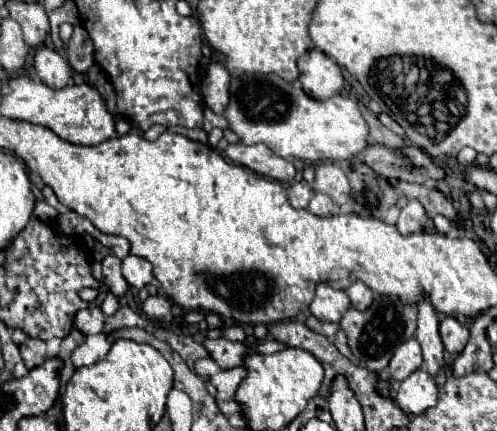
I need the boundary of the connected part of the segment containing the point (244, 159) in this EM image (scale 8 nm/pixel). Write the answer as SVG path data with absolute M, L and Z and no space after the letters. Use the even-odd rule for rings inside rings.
M234 143L226 147L226 157L232 163L244 165L252 171L256 171L258 175L282 181L282 183L292 183L294 181L294 165L278 155L274 155L264 143L256 143L256 145L242 145L242 143Z

